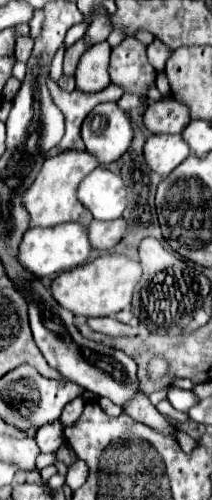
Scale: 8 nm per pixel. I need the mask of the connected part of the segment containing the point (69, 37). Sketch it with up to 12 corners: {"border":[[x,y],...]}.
{"border":[[86,23],[70,27],[64,45],[70,47],[84,35]]}

